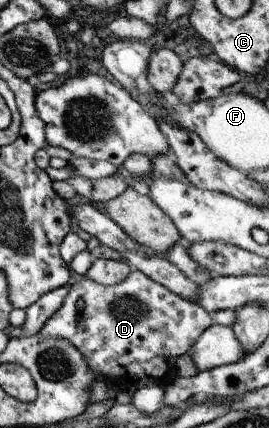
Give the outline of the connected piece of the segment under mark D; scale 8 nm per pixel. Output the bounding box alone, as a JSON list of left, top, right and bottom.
[36,270,210,392]

